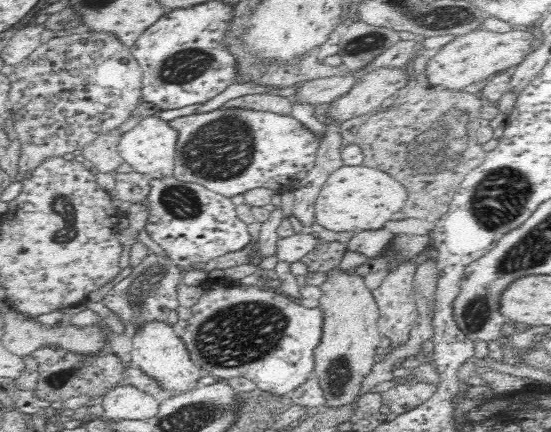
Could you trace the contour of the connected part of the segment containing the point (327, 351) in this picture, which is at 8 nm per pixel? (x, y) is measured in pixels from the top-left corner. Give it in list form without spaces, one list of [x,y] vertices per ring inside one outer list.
[[[338,267],[331,268],[326,281],[321,284],[320,309],[323,313],[322,335],[319,344],[314,348],[314,371],[319,386],[325,397],[324,408],[351,405],[359,396],[359,388],[363,378],[371,372],[375,364],[375,354],[380,350],[382,334],[378,329],[379,309],[372,292],[367,289],[363,277],[355,271],[342,271]]]

